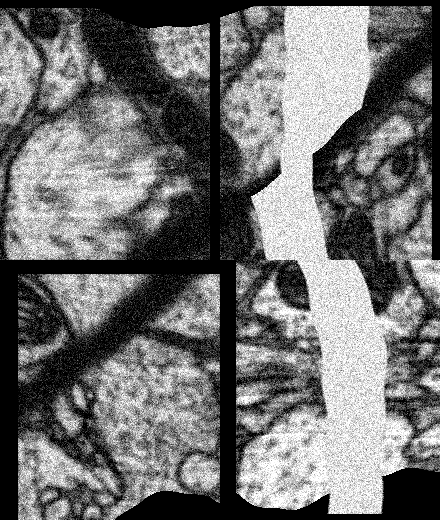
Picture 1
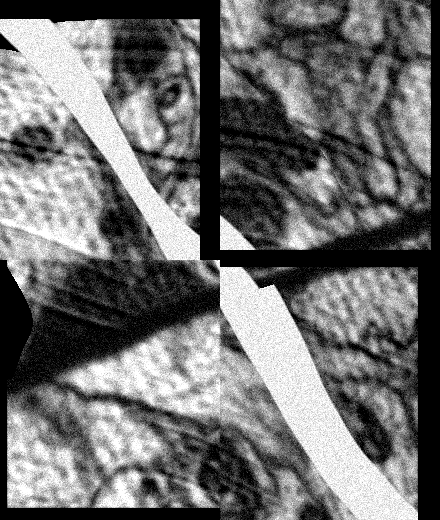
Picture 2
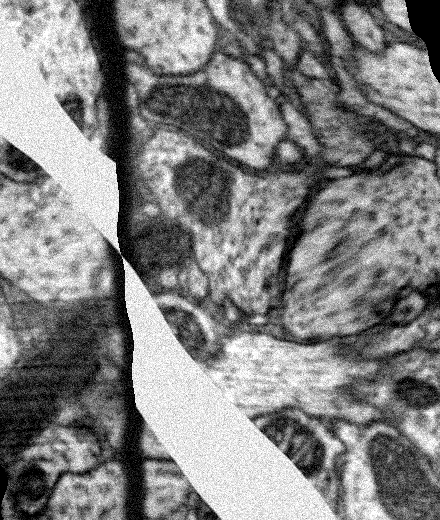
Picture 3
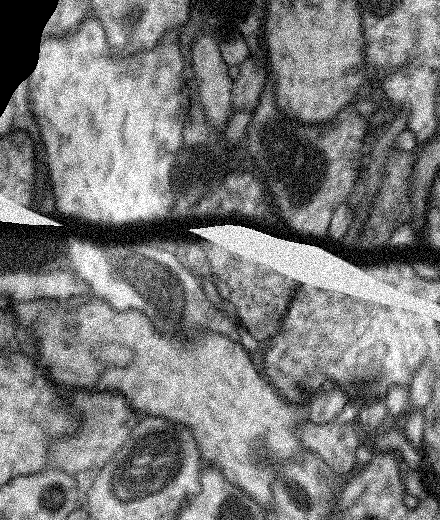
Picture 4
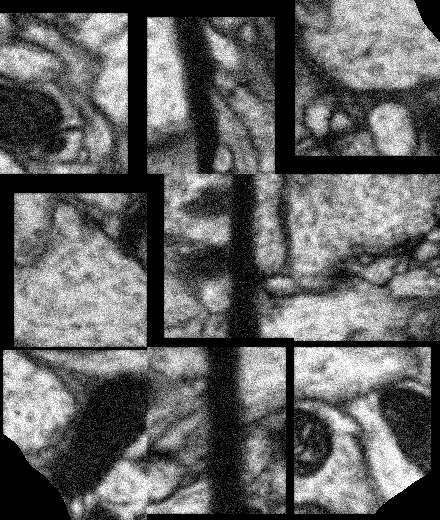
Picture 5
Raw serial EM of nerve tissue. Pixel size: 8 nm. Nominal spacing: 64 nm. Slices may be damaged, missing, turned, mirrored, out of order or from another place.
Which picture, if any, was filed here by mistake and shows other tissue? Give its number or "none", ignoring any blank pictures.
none

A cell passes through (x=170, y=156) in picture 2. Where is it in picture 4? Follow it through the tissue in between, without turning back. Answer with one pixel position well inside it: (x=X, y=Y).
(x=251, y=79)

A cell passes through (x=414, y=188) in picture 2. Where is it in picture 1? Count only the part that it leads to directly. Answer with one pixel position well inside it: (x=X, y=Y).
(x=255, y=420)

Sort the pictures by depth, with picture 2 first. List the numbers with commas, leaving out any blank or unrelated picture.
2, 1, 3, 4, 5

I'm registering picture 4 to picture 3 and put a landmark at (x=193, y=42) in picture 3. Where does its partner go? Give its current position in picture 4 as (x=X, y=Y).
(x=332, y=87)

